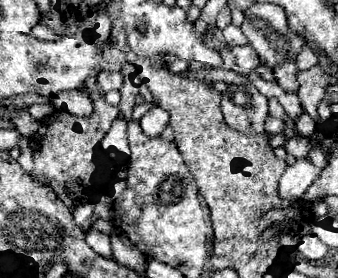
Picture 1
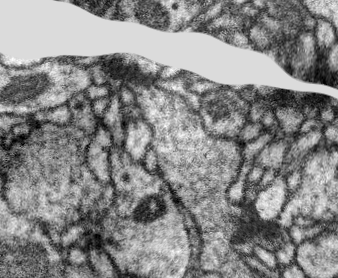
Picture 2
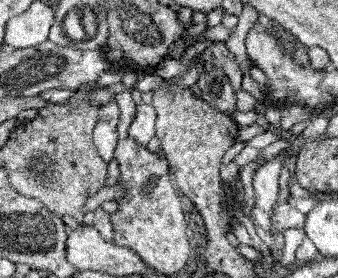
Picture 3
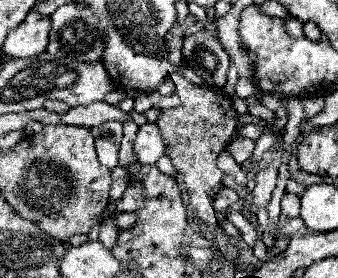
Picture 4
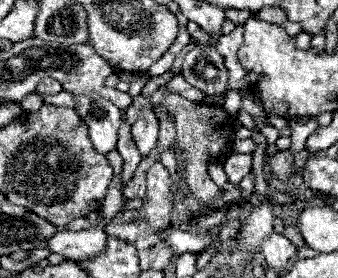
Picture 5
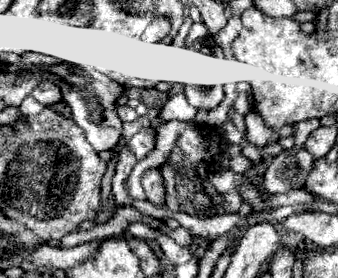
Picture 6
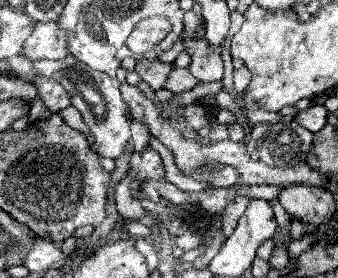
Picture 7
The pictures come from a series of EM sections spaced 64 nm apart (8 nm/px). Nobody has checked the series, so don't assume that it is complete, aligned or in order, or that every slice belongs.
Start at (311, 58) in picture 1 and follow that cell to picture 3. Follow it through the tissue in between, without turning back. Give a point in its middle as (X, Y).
(319, 58)

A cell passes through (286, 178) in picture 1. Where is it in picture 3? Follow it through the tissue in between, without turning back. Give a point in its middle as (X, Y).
(265, 183)

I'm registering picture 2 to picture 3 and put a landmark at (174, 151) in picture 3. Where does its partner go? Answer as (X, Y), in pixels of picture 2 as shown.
(174, 176)

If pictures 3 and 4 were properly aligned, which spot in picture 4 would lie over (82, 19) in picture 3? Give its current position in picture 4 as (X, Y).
(86, 29)

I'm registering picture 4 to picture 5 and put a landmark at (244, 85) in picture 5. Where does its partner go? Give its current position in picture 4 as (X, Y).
(240, 68)

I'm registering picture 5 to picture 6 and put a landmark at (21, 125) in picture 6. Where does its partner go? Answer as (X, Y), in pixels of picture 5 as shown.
(24, 119)

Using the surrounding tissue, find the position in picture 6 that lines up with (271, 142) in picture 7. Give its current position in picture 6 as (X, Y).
(273, 170)

